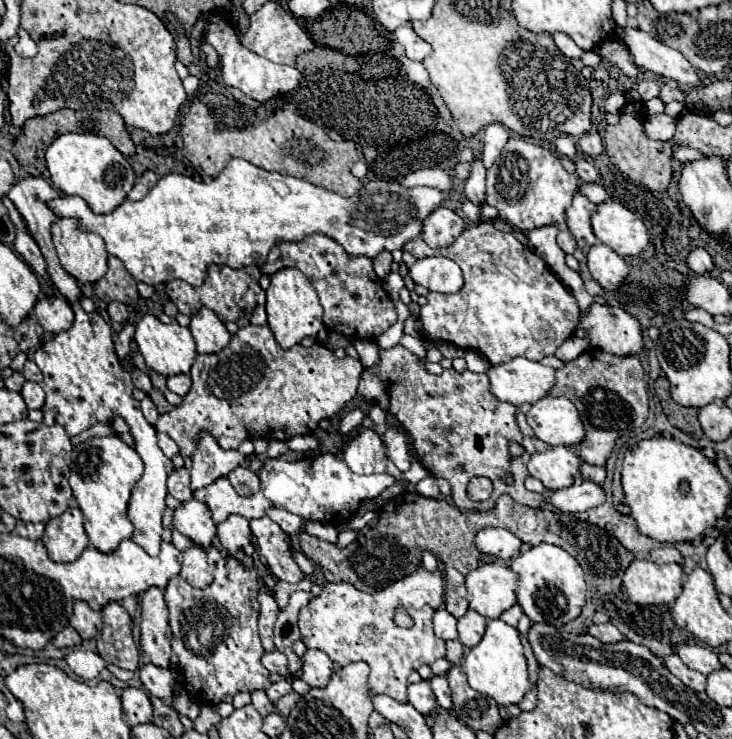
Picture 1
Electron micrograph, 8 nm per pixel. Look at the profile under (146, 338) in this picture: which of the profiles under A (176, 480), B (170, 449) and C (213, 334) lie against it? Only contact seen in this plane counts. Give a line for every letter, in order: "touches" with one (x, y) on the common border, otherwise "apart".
A: apart
B: apart
C: touches (193, 338)

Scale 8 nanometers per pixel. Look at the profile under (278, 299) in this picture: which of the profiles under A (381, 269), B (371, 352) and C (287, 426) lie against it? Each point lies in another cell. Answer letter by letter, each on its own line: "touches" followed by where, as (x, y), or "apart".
A: apart
B: apart
C: touches (277, 341)

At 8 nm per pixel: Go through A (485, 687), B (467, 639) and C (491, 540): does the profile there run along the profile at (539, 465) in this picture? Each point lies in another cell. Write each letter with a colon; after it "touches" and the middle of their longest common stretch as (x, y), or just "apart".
A: apart
B: apart
C: apart

